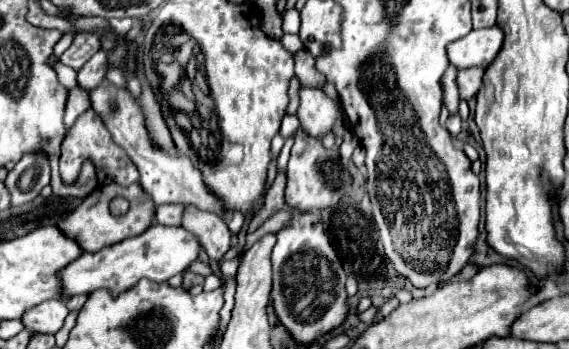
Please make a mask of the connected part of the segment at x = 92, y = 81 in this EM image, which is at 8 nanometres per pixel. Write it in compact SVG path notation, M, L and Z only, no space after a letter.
M98 51L96 55L92 55L90 57L90 61L78 71L78 85L82 87L82 89L88 89L88 91L92 91L92 89L96 89L102 81L104 81L104 75L106 75L106 71L104 71L104 59L106 59L106 51Z

